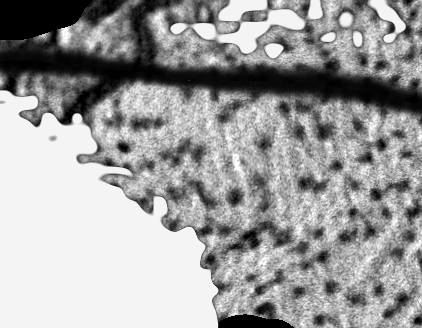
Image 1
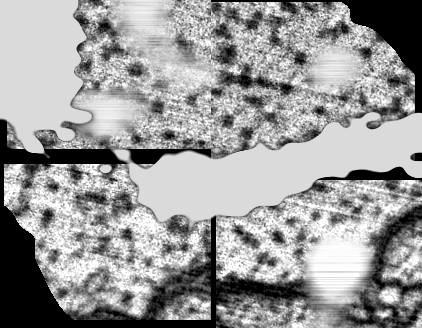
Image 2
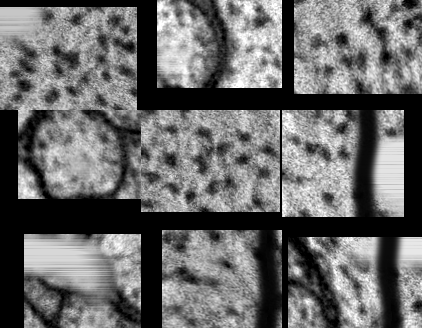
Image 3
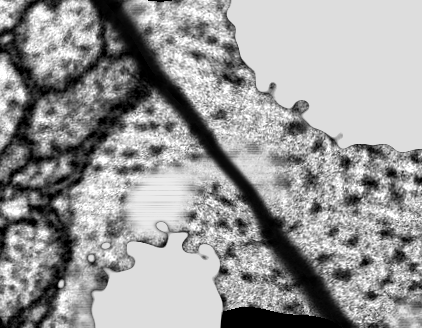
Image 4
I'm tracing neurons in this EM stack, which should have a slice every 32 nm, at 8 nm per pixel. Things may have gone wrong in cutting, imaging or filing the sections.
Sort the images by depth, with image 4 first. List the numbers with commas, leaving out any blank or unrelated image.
4, 1, 2, 3

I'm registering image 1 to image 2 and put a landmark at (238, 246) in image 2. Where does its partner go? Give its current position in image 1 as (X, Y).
(144, 110)

